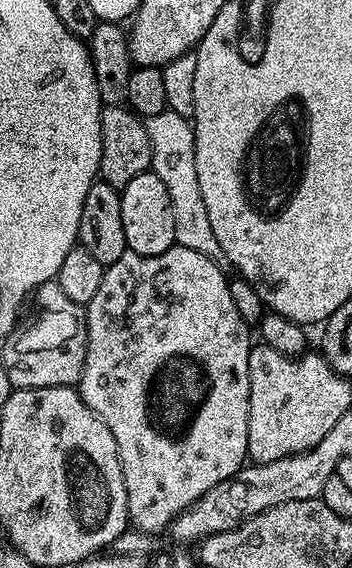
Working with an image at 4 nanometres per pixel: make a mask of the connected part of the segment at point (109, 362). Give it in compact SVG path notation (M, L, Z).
M173 245L167 252L160 253L159 256L139 256L133 250L126 249L126 252L115 262L115 264L106 267L103 280L99 283L99 288L95 292L95 296L91 296L88 306L83 310L83 321L85 324L85 363L83 364L83 372L81 373L81 381L79 383L79 393L81 399L90 406L103 420L103 424L107 424L107 428L111 432L111 436L115 436L115 444L119 452L119 460L121 461L121 471L123 472L123 484L127 488L127 508L129 509L129 520L132 529L140 530L143 534L160 535L160 530L164 531L175 520L175 516L179 516L191 504L195 504L195 500L199 500L199 496L203 496L203 492L207 492L211 488L215 488L215 484L219 484L223 480L227 480L233 474L236 474L242 466L246 465L249 445L247 444L247 428L249 427L249 369L247 368L247 360L249 359L249 347L251 339L249 339L250 327L239 315L239 310L235 305L235 300L231 297L229 281L226 274L218 267L219 264L206 255L195 250Z

